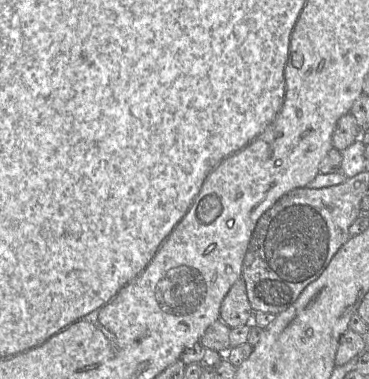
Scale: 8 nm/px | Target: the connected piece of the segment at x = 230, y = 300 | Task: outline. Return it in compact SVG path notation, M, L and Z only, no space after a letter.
M239 278L224 297L220 308L220 320L229 328L252 323L254 311L247 297L245 282Z

